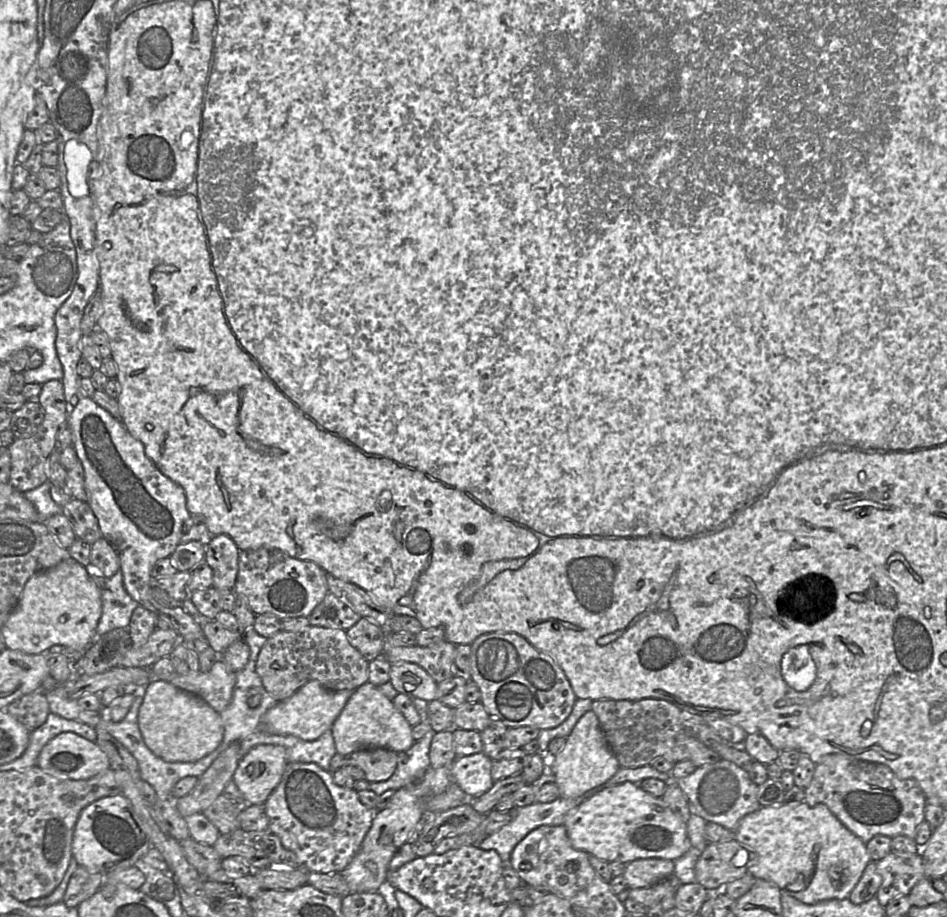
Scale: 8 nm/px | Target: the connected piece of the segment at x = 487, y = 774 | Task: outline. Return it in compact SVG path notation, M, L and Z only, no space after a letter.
M480 752L457 757L451 765L452 782L471 798L482 796L494 785L492 759Z

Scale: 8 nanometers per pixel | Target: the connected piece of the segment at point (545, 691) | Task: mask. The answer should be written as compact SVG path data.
M490 632L471 644L471 679L481 692L481 703L492 719L502 721L508 728L530 726L539 730L559 726L570 715L577 697L562 668L549 654L540 651L527 639L511 632Z

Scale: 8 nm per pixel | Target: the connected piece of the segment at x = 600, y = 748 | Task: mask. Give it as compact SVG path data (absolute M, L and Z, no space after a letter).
M592 710L587 711L578 720L566 738L564 748L549 760L546 779L556 783L562 798L580 797L587 791L605 783L621 768Z

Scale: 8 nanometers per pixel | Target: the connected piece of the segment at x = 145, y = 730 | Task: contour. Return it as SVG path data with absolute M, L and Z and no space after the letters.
M163 680L146 686L138 724L146 746L166 762L196 762L217 749L224 737L224 724L217 711L197 695Z

